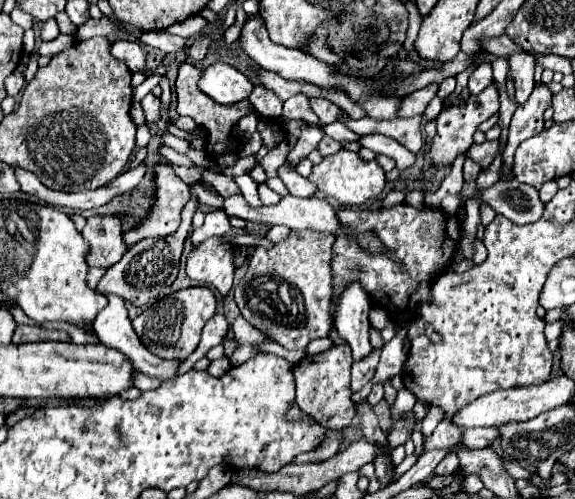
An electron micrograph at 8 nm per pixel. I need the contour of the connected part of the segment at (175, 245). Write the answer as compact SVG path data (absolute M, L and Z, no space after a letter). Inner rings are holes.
M191 190L191 197L188 203L183 207L181 212L181 223L176 233L168 235L168 237L158 237L158 239L140 239L136 245L132 245L122 261L118 261L116 265L112 265L106 275L100 279L98 283L98 291L100 293L114 293L118 297L122 297L124 301L140 307L146 305L150 299L154 299L160 291L164 291L168 285L174 283L176 275L178 275L178 265L180 265L180 255L184 249L184 239L190 231L190 221L196 211L198 197Z

